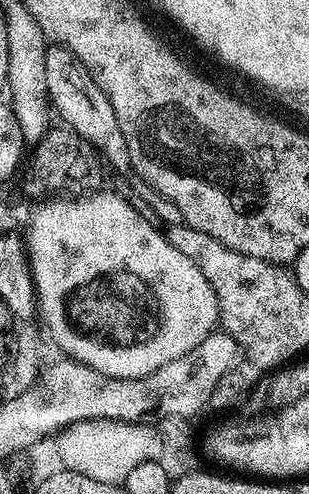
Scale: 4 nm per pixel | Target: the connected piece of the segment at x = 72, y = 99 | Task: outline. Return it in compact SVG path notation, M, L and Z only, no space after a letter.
M53 44L47 45L46 60L48 63L48 92L50 93L50 105L53 113L63 118L65 125L80 135L88 144L92 144L95 150L105 152L114 142L114 158L110 166L118 174L131 173L130 162L128 159L128 148L124 144L124 132L116 126L116 112L112 112L108 104L108 96L100 93L94 85L92 76L82 69L79 62L68 60L69 54L62 46Z

